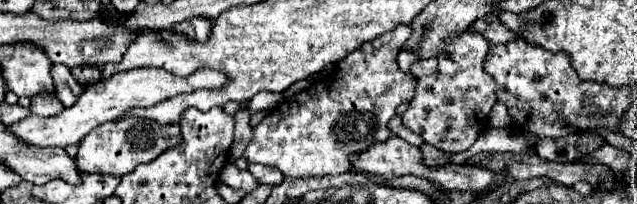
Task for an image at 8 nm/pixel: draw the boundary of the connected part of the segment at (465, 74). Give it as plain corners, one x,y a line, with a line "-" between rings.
463,31
449,37
445,45
445,51
437,57
439,71
419,79
415,99
403,115
403,125
421,135
425,143
441,151
461,153
469,149
485,129
487,115
497,101
495,81
483,71
485,55
489,49
489,43
483,35

